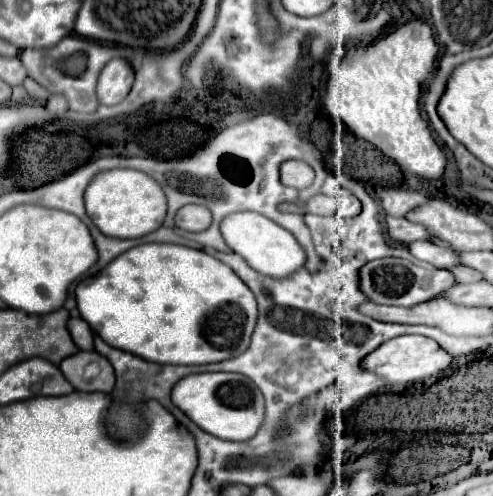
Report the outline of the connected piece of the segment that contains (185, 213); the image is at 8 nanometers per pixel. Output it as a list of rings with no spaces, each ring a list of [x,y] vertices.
[[[184,205],[178,209],[174,221],[184,231],[204,231],[212,223],[212,215],[204,205]]]

